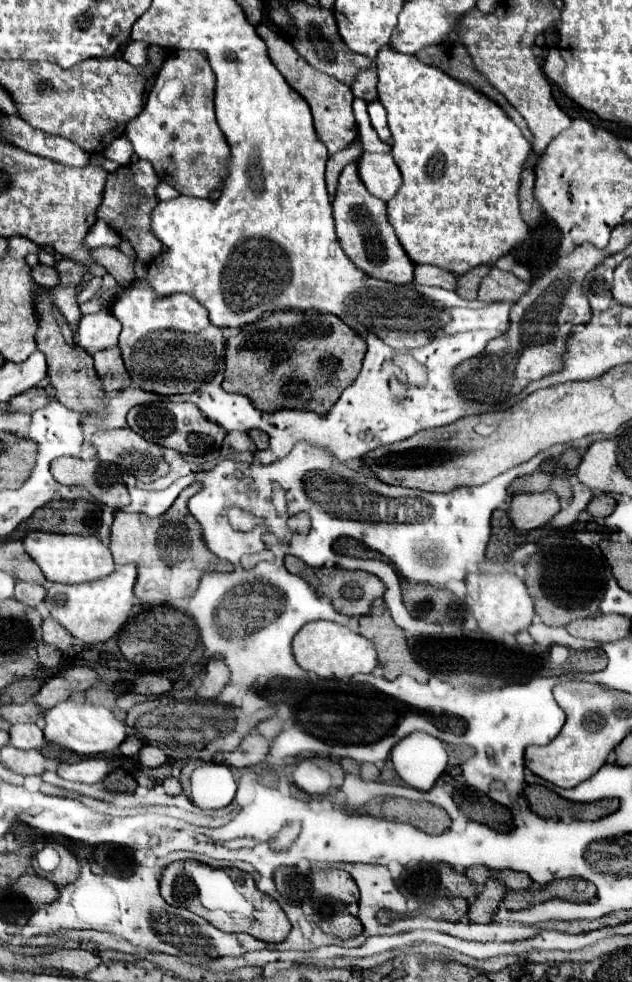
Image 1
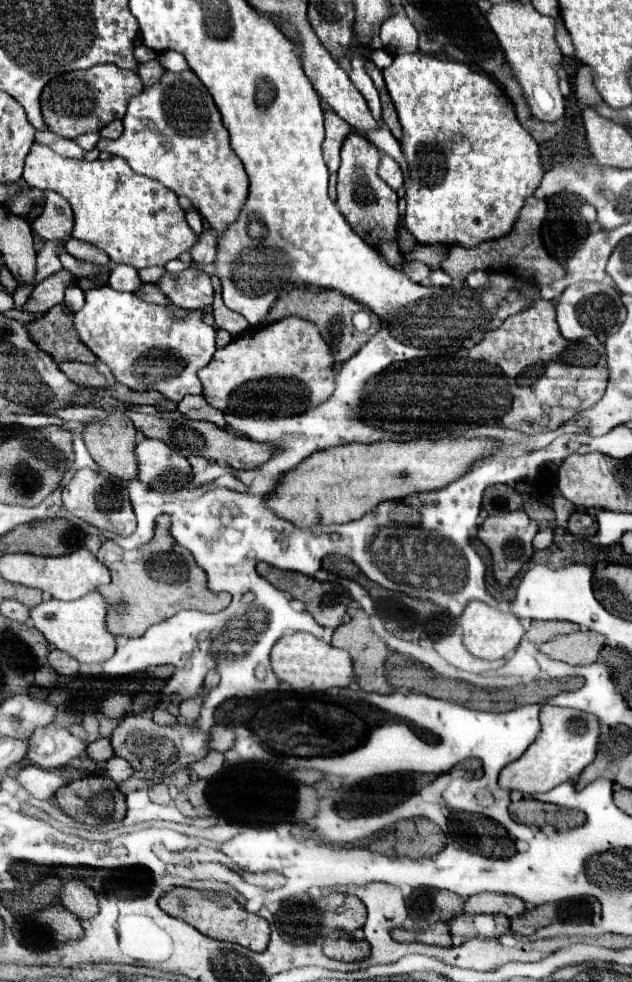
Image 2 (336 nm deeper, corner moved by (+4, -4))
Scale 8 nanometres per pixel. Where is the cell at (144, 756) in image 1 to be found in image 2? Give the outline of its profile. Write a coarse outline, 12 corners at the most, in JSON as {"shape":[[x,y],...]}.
{"shape":[[113,756],[105,762],[113,782],[131,778],[133,768],[127,760]]}

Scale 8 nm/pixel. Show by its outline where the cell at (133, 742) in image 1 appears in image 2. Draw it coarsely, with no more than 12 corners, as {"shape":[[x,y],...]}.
{"shape":[[109,738],[89,742],[85,754],[95,762],[113,756]]}

